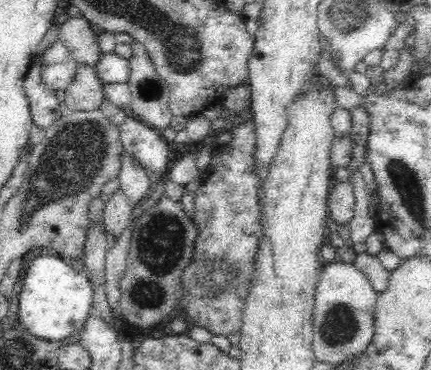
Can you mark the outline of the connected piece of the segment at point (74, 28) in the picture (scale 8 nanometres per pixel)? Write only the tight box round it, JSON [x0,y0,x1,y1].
[60,17,101,67]

